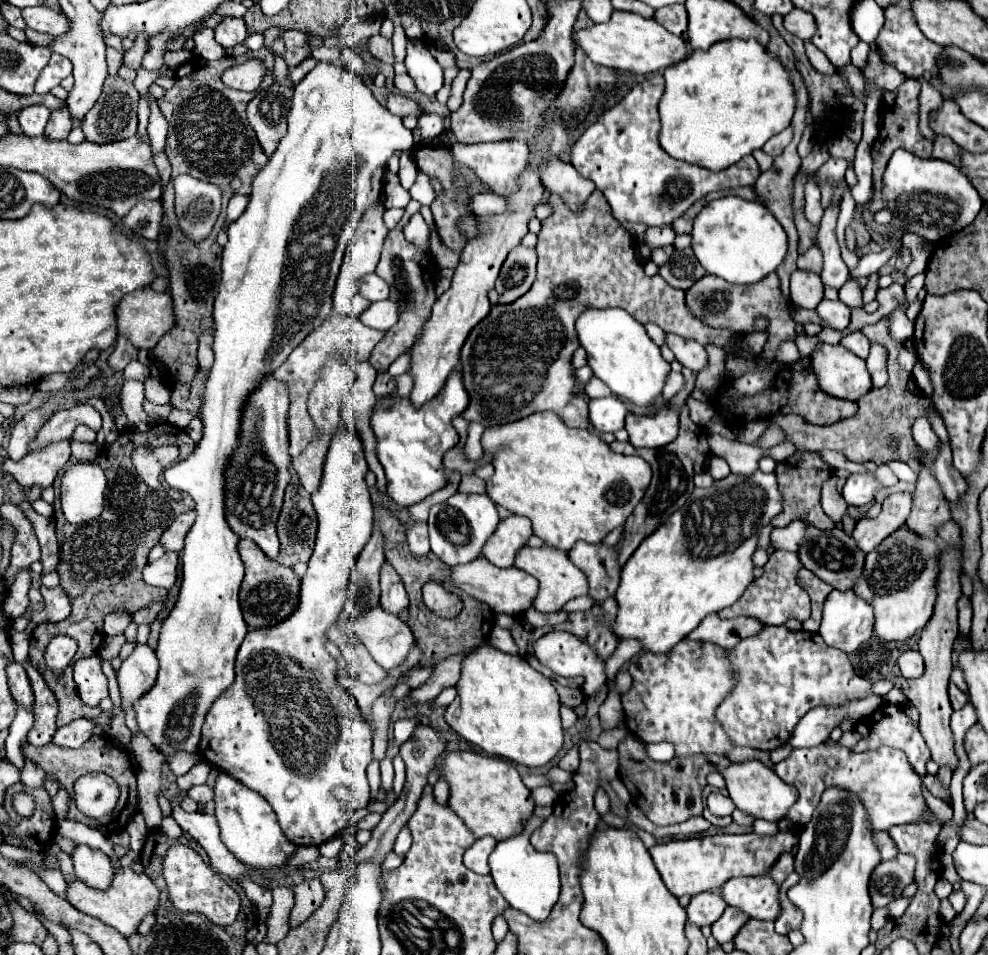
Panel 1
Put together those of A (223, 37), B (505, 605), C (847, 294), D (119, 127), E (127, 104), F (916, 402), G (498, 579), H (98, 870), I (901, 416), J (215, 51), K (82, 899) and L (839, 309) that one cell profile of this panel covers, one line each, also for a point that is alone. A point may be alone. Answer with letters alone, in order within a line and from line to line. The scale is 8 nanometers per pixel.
A
B G
C
D E
F I
H
J
K
L

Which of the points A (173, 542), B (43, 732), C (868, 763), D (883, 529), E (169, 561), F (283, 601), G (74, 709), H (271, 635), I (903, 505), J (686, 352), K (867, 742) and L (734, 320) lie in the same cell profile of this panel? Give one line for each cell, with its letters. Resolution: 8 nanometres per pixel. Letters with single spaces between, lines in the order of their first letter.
A
B
C
D I
E
F
G
H
J
K
L

